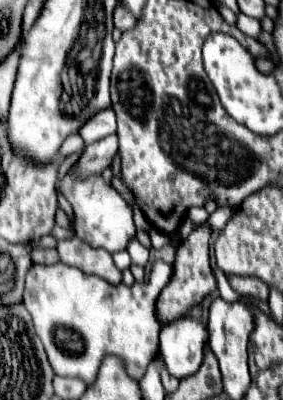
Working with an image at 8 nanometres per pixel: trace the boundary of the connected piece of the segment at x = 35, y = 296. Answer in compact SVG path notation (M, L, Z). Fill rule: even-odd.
M157 260L149 282L135 282L129 288L125 284L111 286L63 262L51 266L33 264L25 278L23 304L33 318L35 332L45 346L55 374L81 378L85 384L91 384L95 382L99 362L107 354L115 354L127 362L131 378L139 380L157 356L161 324L155 318L155 300L171 280L171 274L173 264Z

